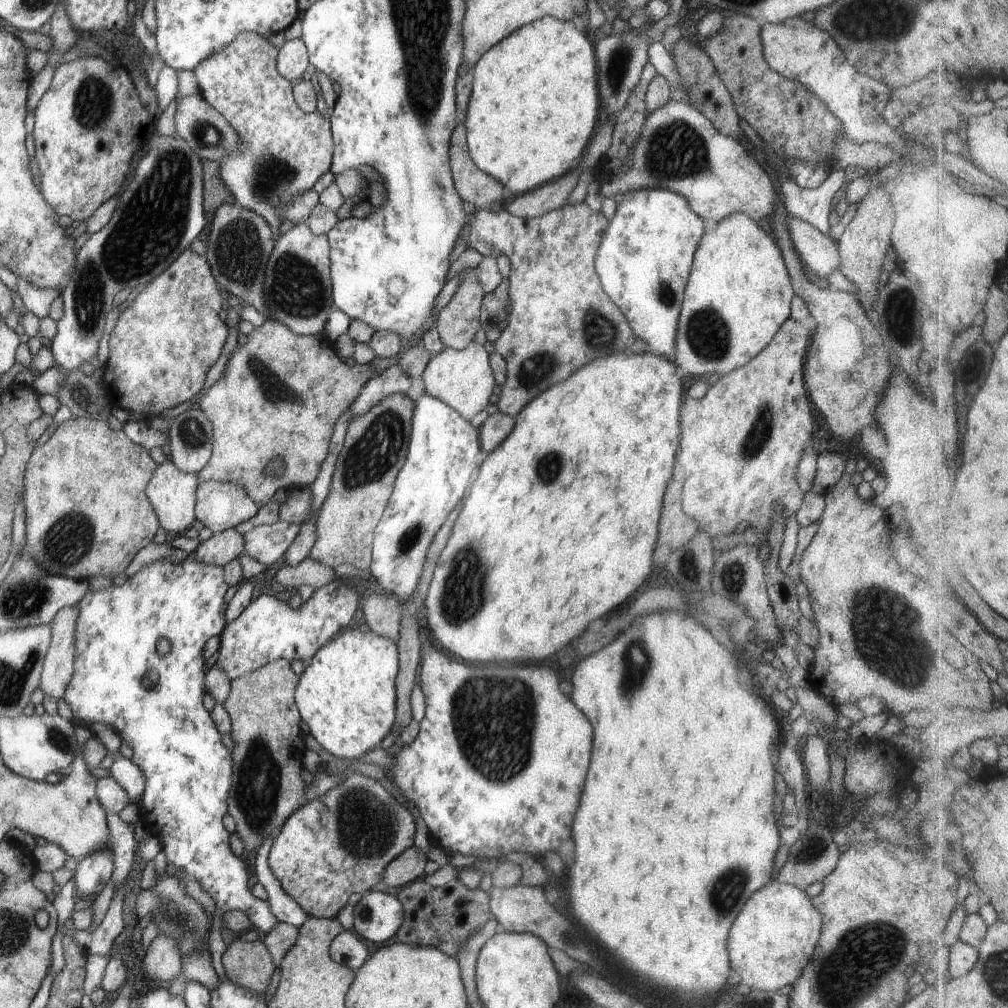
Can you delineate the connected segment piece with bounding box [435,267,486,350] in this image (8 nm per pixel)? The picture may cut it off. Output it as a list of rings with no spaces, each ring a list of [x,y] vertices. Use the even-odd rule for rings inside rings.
[[[474,267],[459,274],[458,290],[436,316],[436,325],[445,347],[465,349],[481,328],[482,299],[486,294]]]

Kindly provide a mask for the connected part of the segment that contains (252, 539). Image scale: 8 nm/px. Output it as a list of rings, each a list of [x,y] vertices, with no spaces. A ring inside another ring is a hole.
[[[278,521],[271,525],[256,526],[244,534],[244,553],[265,564],[267,568],[284,556],[302,525]]]

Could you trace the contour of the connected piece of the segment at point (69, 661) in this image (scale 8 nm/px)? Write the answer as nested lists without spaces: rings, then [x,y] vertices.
[[[65,606],[52,620],[52,636],[47,650],[39,687],[44,695],[62,698],[73,675],[75,661],[75,626],[79,608]]]

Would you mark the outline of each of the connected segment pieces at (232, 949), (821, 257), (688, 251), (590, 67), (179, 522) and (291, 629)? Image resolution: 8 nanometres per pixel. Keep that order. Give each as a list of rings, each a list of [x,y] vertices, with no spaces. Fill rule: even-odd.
[[[236,938],[222,956],[227,978],[236,986],[258,996],[269,995],[271,979],[278,972],[264,941],[241,941]]]
[[[788,215],[787,222],[791,239],[804,266],[810,266],[818,276],[827,278],[834,269],[840,268],[837,241],[801,218]]]
[[[640,189],[626,193],[614,216],[602,234],[595,267],[606,294],[614,300],[638,338],[648,344],[649,352],[662,355],[672,362],[676,352],[676,337],[682,301],[685,295],[695,252],[704,232],[699,217],[682,196],[665,189]]]
[[[545,16],[529,22],[512,32],[512,34],[509,34],[506,38],[503,38],[498,44],[490,48],[490,50],[487,50],[472,69],[473,91],[469,98],[467,113],[465,114],[465,127],[467,128],[469,153],[476,166],[482,172],[497,178],[504,185],[504,188],[510,190],[512,194],[522,194],[540,187],[544,183],[554,181],[558,177],[565,175],[569,170],[576,168],[582,162],[587,145],[596,130],[602,104],[597,75],[598,65],[595,46],[583,32],[578,31],[572,19],[563,21],[553,16]]]
[[[167,457],[165,462],[158,464],[154,469],[152,478],[148,481],[146,496],[148,496],[157,517],[159,525],[168,532],[182,532],[186,528],[191,528],[192,522],[196,520],[195,504],[196,489],[200,484],[197,473],[189,473],[180,470]]]
[[[340,577],[318,587],[298,609],[274,596],[262,595],[252,601],[238,618],[225,624],[219,634],[215,663],[230,680],[279,658],[290,662],[302,660],[308,664],[318,650],[350,624],[360,607],[360,600],[361,594],[355,584]]]

